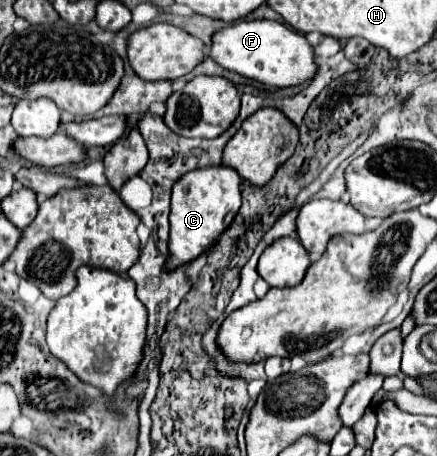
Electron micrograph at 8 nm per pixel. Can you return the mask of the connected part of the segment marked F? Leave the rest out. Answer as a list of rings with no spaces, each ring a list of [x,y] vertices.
[[[270,19],[240,21],[226,29],[220,29],[212,37],[210,57],[224,69],[236,71],[244,77],[256,79],[268,87],[290,87],[302,85],[316,73],[314,47],[304,35]]]

